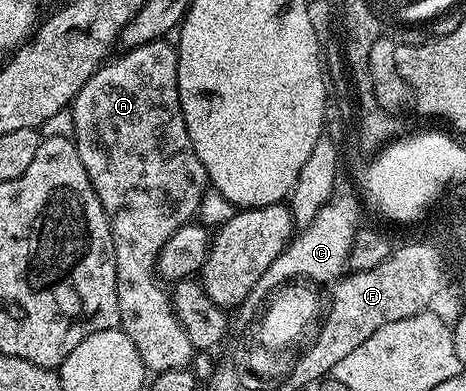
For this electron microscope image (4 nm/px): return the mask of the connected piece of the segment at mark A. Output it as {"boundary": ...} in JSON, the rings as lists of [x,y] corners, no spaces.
{"boundary":[[[159,40],[148,44],[140,44],[139,46],[129,47],[125,52],[122,52],[126,54],[120,55],[119,58],[117,56],[111,57],[87,80],[84,88],[80,88],[80,92],[74,97],[73,103],[69,107],[72,124],[74,125],[73,144],[80,152],[80,160],[84,160],[84,172],[88,172],[88,176],[92,180],[92,188],[104,208],[106,219],[110,222],[112,244],[116,256],[116,296],[120,300],[120,328],[129,336],[132,344],[136,344],[136,352],[140,352],[140,360],[144,360],[146,369],[151,375],[160,372],[172,372],[172,368],[187,369],[191,365],[190,361],[196,357],[192,340],[188,340],[188,332],[184,332],[184,328],[176,316],[171,295],[168,293],[167,287],[160,281],[156,273],[156,267],[164,244],[172,236],[172,232],[176,232],[181,226],[187,225],[197,215],[202,198],[206,195],[208,189],[206,169],[204,164],[200,164],[200,156],[196,156],[196,148],[188,136],[188,128],[186,127],[184,112],[178,95],[178,51],[171,43],[170,46],[168,43],[169,41]]]}

